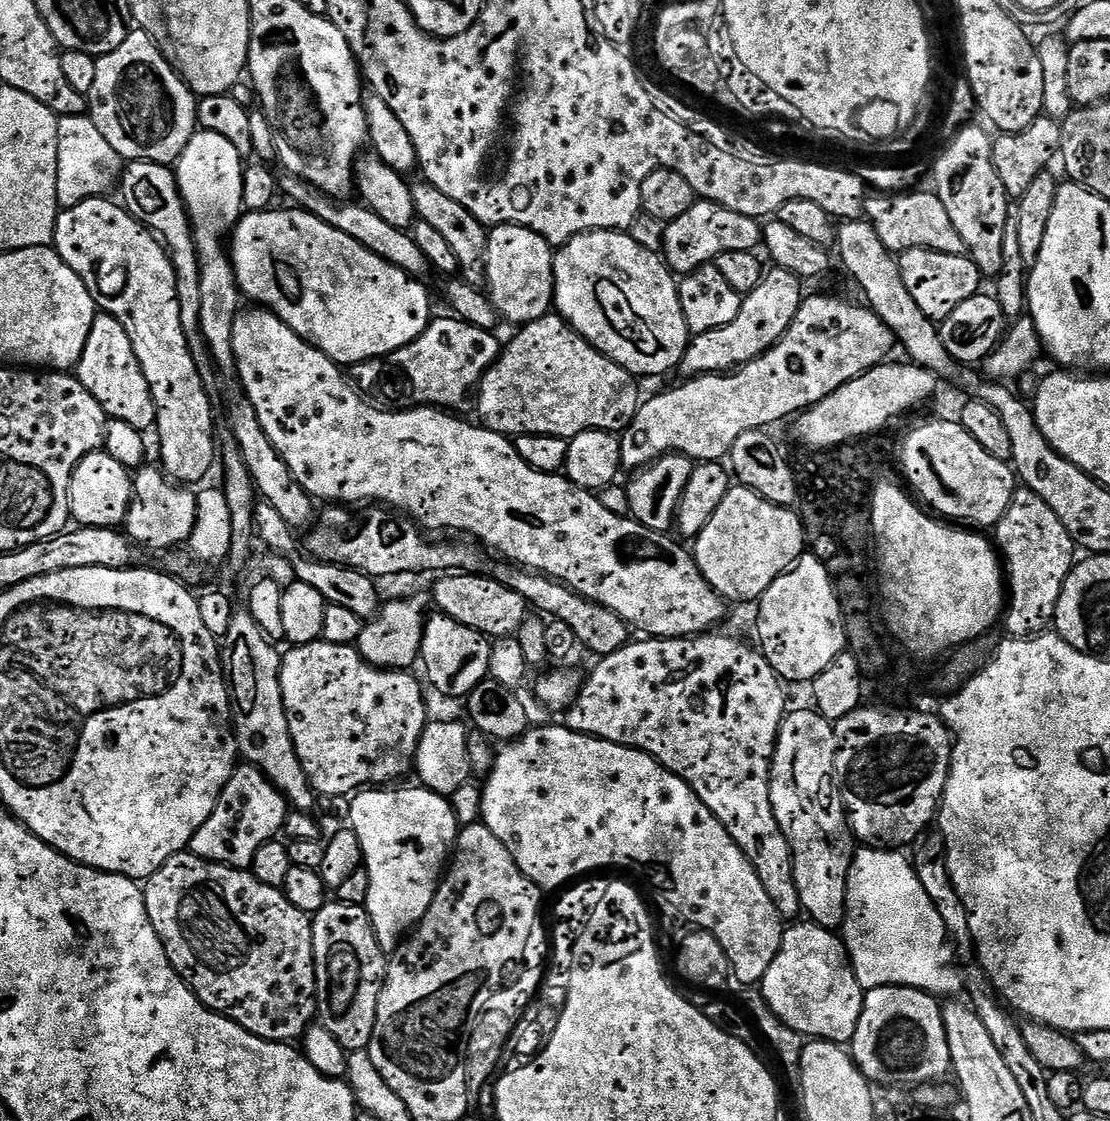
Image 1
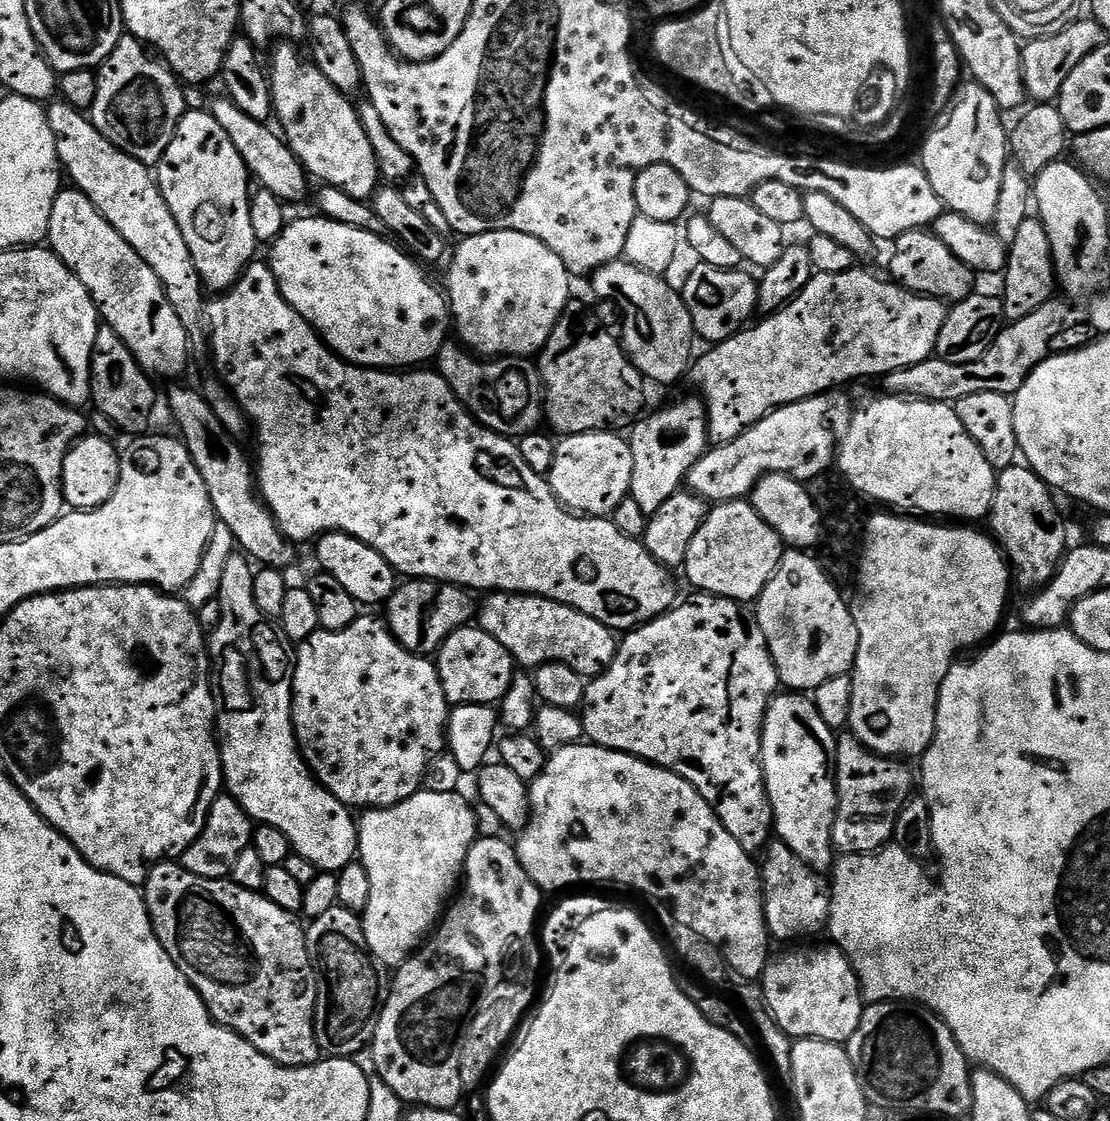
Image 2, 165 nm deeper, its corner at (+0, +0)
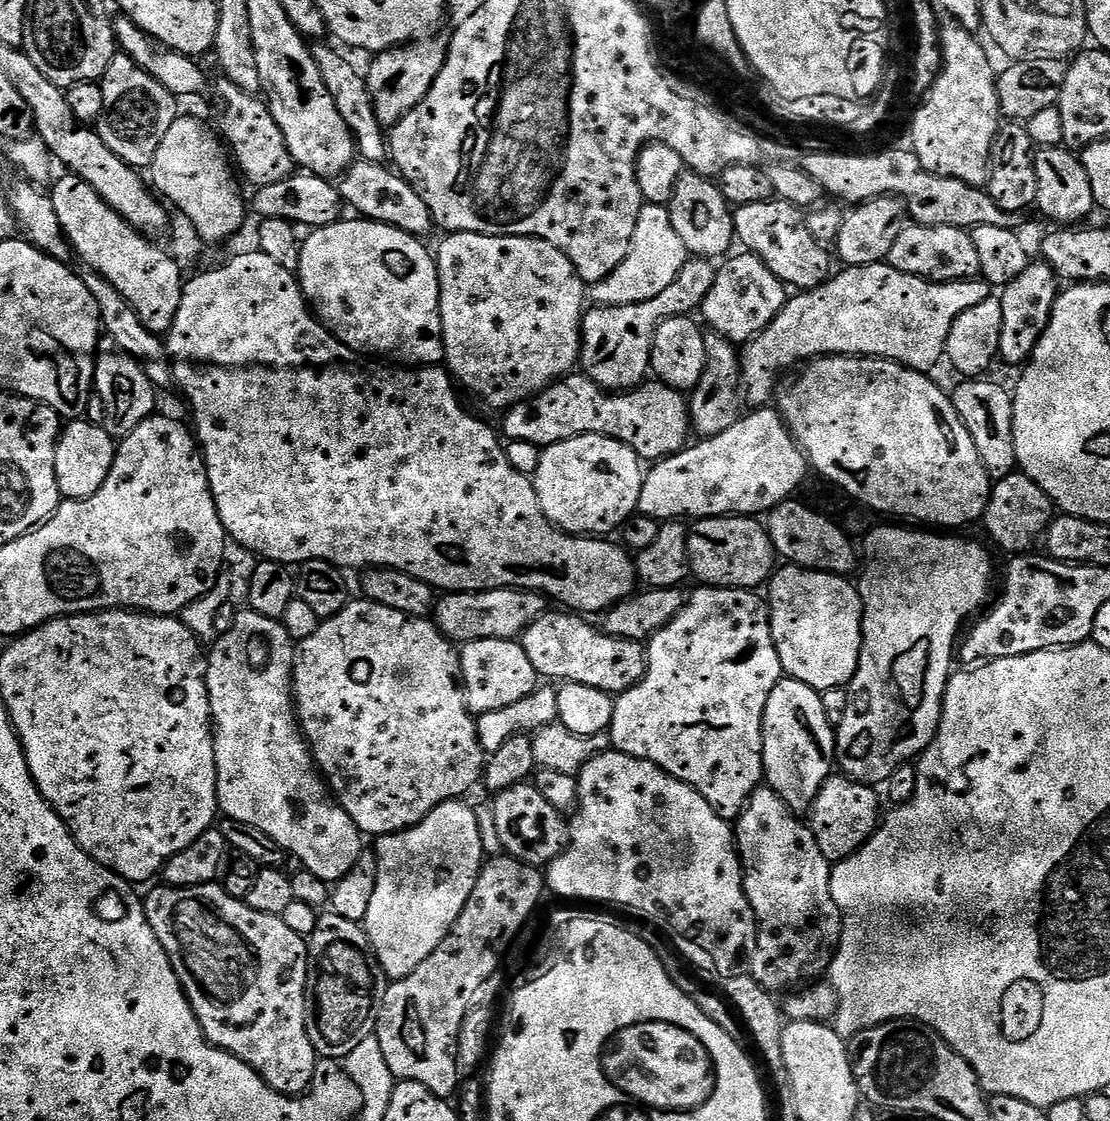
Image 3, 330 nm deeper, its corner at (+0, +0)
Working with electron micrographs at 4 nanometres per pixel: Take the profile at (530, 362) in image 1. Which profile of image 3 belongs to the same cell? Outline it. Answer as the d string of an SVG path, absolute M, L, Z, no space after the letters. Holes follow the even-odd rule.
M690 258L680 276L662 294L644 304L606 304L592 306L580 321L578 364L605 392L626 392L647 381L652 366L652 342L656 327L669 316L687 316L703 305L710 286L714 286L717 265L708 258Z

